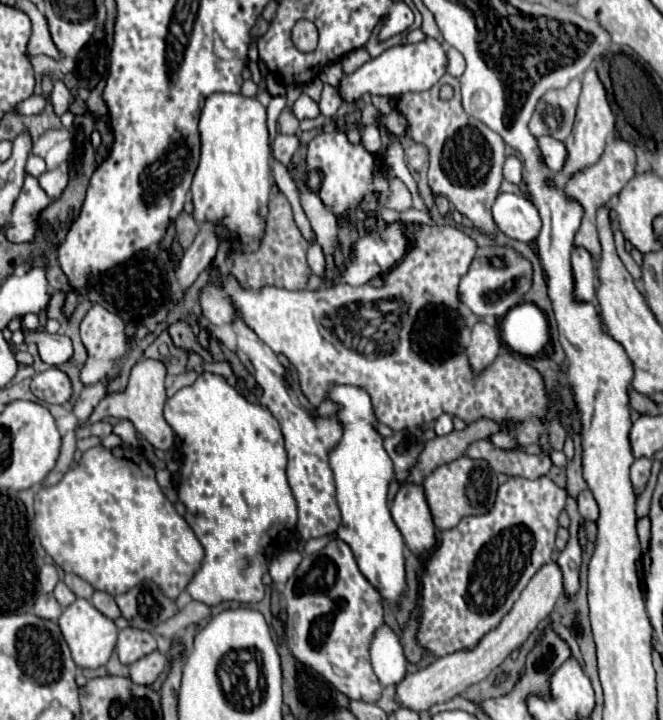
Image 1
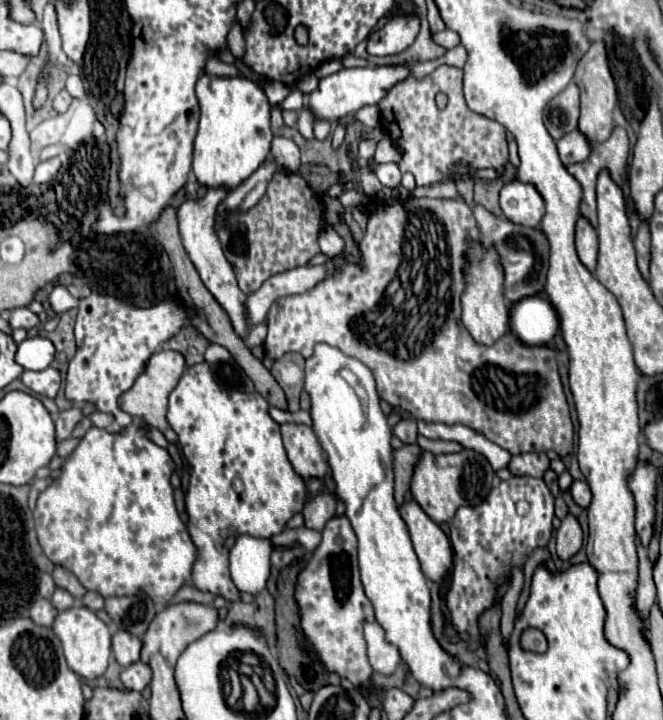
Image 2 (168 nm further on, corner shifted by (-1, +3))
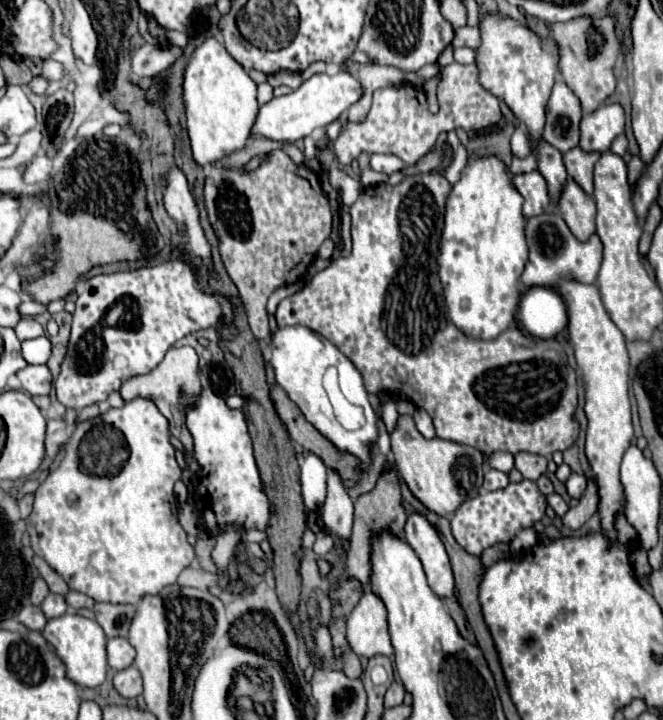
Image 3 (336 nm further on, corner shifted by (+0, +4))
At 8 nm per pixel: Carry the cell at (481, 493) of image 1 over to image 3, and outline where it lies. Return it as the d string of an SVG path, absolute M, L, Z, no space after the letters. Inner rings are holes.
M400 416L398 426L392 432L392 454L396 458L398 474L408 484L410 492L432 512L438 516L452 514L464 500L476 498L482 490L484 468L482 468L482 452L450 442L450 440L426 440L414 426L412 416Z

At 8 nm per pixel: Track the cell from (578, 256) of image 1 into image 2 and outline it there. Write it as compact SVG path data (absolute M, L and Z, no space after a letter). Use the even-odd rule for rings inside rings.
M583 215L579 217L579 221L575 225L575 247L577 247L577 255L579 255L581 263L589 271L595 271L595 265L597 265L597 231L589 223L589 219L585 219Z

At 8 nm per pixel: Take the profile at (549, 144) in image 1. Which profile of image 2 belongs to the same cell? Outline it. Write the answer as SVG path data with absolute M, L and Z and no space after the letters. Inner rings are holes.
M579 129L571 131L569 135L557 141L557 151L563 165L585 161L591 155L591 149L593 149L593 143Z

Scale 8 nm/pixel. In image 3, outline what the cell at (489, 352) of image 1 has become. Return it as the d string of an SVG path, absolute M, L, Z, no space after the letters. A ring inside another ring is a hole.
M468 158L464 174L446 202L440 244L440 280L448 316L470 338L494 340L512 322L522 294L520 274L528 260L524 242L522 196L512 188L510 174L498 158Z

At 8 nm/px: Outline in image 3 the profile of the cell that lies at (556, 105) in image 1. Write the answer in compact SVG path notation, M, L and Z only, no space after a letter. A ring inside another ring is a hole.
M558 80L546 106L544 138L564 154L572 150L578 142L580 120L582 120L580 100L572 94L572 90L568 90L564 80Z

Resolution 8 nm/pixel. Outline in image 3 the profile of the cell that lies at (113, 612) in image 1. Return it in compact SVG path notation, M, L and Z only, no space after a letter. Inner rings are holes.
M68 592L66 594L68 598L68 606L74 608L74 610L80 610L80 608L94 608L94 600L82 592Z

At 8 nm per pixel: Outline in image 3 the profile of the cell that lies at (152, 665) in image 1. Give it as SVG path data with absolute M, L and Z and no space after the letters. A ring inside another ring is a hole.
M136 666L120 670L114 674L114 686L124 698L136 698L142 692L142 676Z

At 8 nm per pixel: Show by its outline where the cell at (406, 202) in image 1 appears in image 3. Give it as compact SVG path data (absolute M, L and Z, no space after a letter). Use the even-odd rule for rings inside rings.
M372 154L370 166L372 166L372 170L376 170L376 172L392 174L392 172L402 170L402 168L404 168L404 162L400 162L400 158L396 158L396 156L392 156L392 154Z

